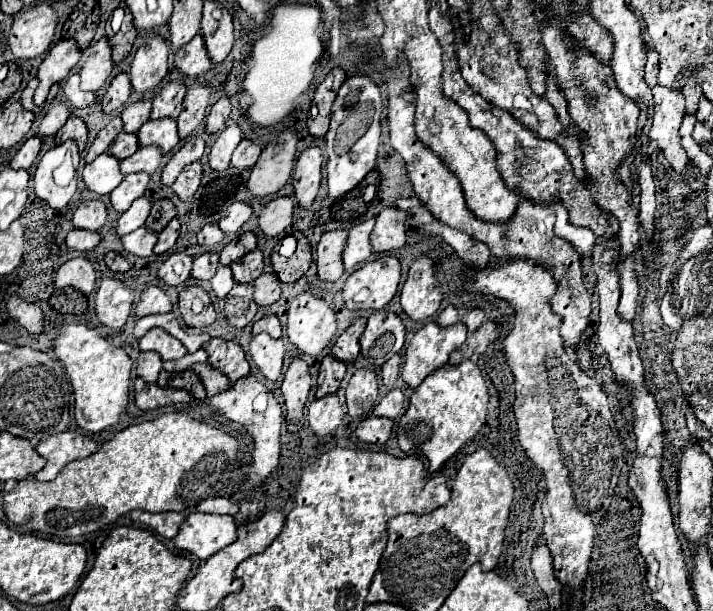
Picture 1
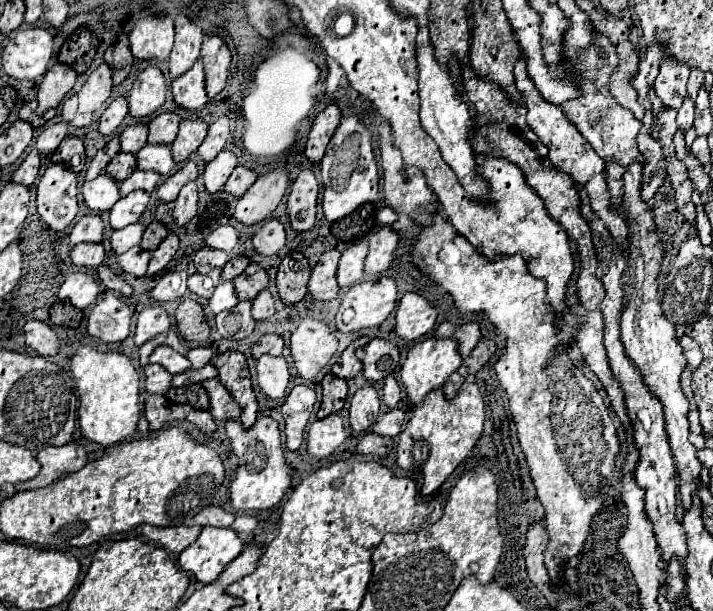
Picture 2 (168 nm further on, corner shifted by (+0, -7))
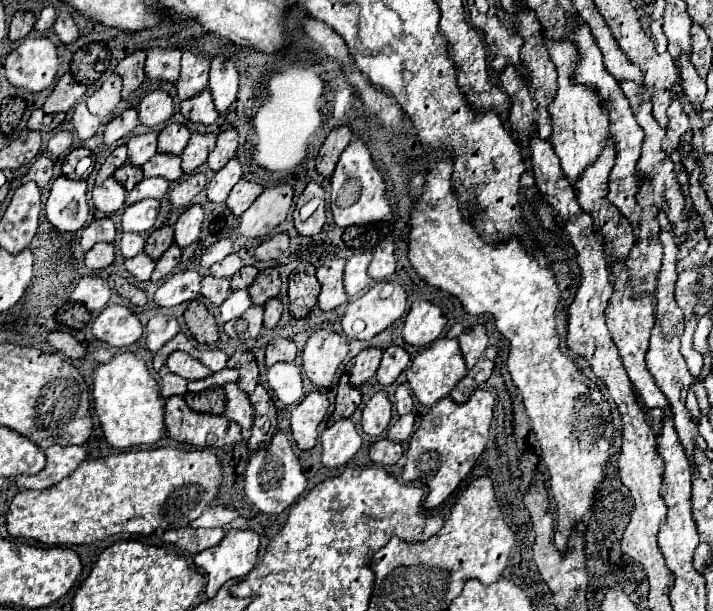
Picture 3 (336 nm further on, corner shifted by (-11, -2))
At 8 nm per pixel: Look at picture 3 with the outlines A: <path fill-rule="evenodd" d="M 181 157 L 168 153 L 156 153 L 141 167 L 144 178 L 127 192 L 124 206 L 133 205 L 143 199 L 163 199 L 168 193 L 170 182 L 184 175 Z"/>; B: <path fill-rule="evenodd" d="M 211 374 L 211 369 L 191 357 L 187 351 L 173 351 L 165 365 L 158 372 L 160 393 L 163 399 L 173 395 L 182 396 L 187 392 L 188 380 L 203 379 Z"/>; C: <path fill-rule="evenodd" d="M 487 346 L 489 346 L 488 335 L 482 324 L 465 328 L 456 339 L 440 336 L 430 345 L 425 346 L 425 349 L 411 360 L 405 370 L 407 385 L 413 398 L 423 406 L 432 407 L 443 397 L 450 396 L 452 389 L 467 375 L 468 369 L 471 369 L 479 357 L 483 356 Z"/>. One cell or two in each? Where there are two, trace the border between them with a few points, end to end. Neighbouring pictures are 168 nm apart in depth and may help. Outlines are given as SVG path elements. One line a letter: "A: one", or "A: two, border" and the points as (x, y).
A: two, border (144, 178), (146, 176), (162, 176), (169, 182)
B: two, border (166, 364), (172, 372), (179, 374), (187, 380)
C: two, border (457, 339), (459, 351), (468, 368)

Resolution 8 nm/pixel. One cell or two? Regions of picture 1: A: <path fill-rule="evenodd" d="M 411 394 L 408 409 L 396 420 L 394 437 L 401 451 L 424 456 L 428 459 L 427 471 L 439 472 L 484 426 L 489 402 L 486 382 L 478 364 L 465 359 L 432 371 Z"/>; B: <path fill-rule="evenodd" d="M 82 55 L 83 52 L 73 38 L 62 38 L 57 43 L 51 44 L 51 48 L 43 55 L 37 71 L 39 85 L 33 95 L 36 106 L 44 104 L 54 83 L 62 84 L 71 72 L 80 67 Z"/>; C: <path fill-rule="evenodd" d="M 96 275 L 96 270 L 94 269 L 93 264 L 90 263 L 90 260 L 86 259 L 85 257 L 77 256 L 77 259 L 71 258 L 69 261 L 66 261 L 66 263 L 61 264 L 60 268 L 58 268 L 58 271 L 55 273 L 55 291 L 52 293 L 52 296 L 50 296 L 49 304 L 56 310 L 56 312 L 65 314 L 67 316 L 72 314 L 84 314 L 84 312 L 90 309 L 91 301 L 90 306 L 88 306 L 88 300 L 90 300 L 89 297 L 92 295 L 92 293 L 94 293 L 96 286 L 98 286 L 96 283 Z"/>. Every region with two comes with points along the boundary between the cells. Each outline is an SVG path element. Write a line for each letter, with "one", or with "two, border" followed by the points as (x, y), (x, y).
A: one
B: one
C: two, border (55, 288), (76, 288), (88, 297)

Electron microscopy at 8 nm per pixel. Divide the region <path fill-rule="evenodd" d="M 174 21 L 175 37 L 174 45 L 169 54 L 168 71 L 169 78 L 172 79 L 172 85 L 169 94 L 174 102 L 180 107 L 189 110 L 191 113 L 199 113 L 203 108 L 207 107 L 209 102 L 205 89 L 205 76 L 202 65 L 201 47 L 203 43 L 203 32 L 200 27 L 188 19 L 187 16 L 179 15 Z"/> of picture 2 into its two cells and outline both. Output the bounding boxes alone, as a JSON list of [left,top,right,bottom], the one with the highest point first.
[[168,15,203,81],[169,60,209,113]]

